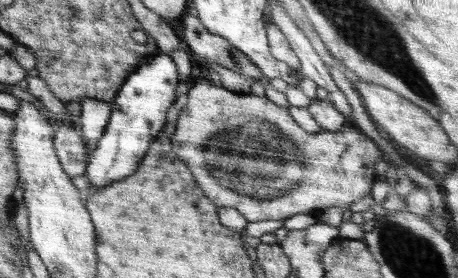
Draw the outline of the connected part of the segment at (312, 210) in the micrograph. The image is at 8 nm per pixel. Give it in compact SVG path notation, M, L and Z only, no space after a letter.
M200 82L188 92L188 102L180 110L176 132L171 135L176 152L204 188L217 208L235 208L246 220L281 220L294 214L319 215L332 206L347 208L371 192L377 176L375 166L385 159L377 144L354 126L337 132L310 134L298 126L286 107L265 96L238 96L234 91Z

